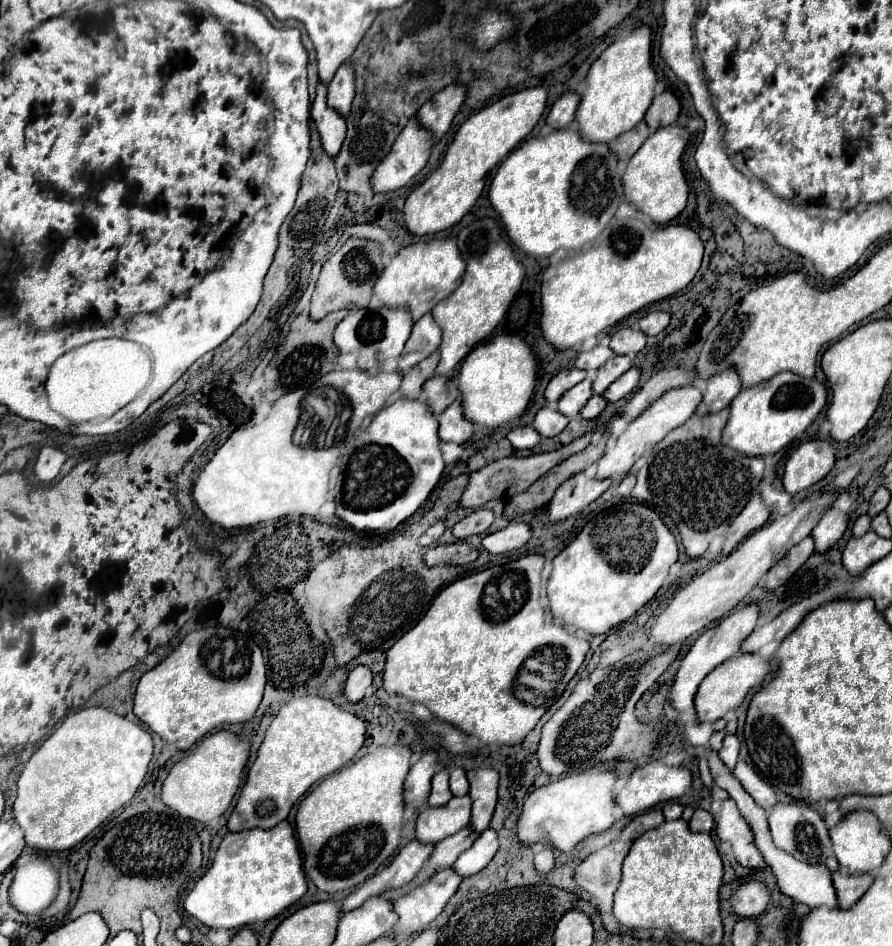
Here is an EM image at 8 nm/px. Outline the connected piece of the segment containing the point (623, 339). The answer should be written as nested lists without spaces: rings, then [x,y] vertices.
[[[621,329],[611,337],[611,349],[617,355],[635,355],[645,347],[645,335],[639,329]]]

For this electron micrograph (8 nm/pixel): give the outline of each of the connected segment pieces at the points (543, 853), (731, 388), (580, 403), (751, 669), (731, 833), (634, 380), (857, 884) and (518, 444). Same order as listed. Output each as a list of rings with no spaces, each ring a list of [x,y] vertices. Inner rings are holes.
[[[541,847],[535,855],[535,867],[539,873],[547,873],[551,871],[555,865],[555,857],[553,857],[553,849],[551,847]]]
[[[725,369],[719,375],[713,375],[705,383],[703,401],[697,407],[697,415],[711,415],[725,409],[733,397],[741,391],[741,381],[733,369]]]
[[[587,377],[579,385],[575,385],[573,389],[565,391],[563,397],[561,397],[561,401],[557,403],[557,409],[563,415],[567,415],[567,417],[577,417],[579,411],[581,411],[581,407],[585,407],[585,403],[589,401],[589,397],[593,395],[591,385],[593,385],[593,381]]]
[[[741,653],[741,655],[735,655],[735,657],[727,659],[725,663],[721,663],[721,667],[715,667],[715,671],[701,683],[701,687],[695,695],[695,709],[697,709],[699,721],[713,723],[713,721],[725,717],[727,711],[737,709],[751,691],[755,691],[763,685],[763,681],[767,679],[769,673],[771,673],[771,663],[757,653]]]
[[[727,799],[723,803],[721,813],[717,815],[717,835],[719,839],[731,843],[735,859],[743,867],[757,869],[757,871],[763,871],[767,867],[763,855],[757,851],[757,845],[753,843],[751,827],[737,811],[737,805],[733,803],[733,799]]]
[[[631,367],[625,375],[621,375],[621,379],[617,379],[617,383],[613,383],[613,387],[609,387],[609,391],[603,393],[605,399],[615,403],[615,401],[627,397],[629,393],[633,393],[637,389],[639,377],[641,377],[641,369],[639,367]]]
[[[841,871],[833,873],[833,887],[837,891],[837,903],[841,909],[853,907],[863,893],[871,887],[873,875],[845,875]]]
[[[517,427],[507,433],[507,439],[511,441],[513,449],[533,449],[541,441],[533,427]]]

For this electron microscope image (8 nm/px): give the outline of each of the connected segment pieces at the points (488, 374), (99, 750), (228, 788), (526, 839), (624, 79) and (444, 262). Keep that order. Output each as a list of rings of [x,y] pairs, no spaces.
[[[495,335],[477,345],[461,363],[459,397],[463,415],[481,427],[497,429],[515,415],[521,415],[531,401],[537,379],[537,361],[531,347],[519,335]]]
[[[87,707],[71,713],[61,727],[31,755],[17,779],[13,815],[25,833],[25,843],[35,851],[65,851],[83,841],[113,811],[133,799],[147,773],[151,753],[151,735],[137,723],[127,721],[125,717],[103,707]]]
[[[217,731],[205,737],[189,757],[173,765],[163,783],[161,799],[179,817],[207,825],[215,817],[221,817],[231,805],[241,785],[243,767],[247,761],[249,761],[249,741],[229,731]]]
[[[591,767],[589,771],[579,771],[563,779],[555,779],[545,787],[535,789],[523,805],[523,813],[517,823],[517,837],[523,845],[549,839],[551,847],[561,851],[571,851],[581,839],[591,833],[601,833],[615,823],[615,791],[619,775],[613,767]]]
[[[637,27],[627,37],[611,43],[599,59],[591,65],[587,77],[587,87],[581,91],[581,101],[575,113],[577,131],[585,141],[611,143],[621,133],[633,129],[647,113],[657,75],[651,67],[651,29]]]
[[[433,239],[403,247],[379,275],[373,295],[387,307],[409,307],[413,321],[429,313],[441,299],[459,287],[465,271],[465,261],[459,255],[455,239]]]

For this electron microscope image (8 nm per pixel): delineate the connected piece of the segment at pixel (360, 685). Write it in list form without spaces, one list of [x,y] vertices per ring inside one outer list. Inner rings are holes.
[[[357,665],[345,681],[345,697],[351,703],[359,703],[365,697],[365,689],[371,685],[371,671],[365,665]]]

